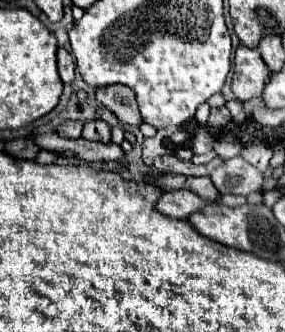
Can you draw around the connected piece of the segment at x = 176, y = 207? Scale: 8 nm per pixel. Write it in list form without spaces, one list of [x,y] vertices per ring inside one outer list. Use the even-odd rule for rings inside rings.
[[[168,191],[162,193],[156,209],[168,217],[176,217],[176,219],[188,219],[192,213],[204,209],[206,205],[210,205],[210,201],[204,201],[202,197],[196,197],[194,191]]]

